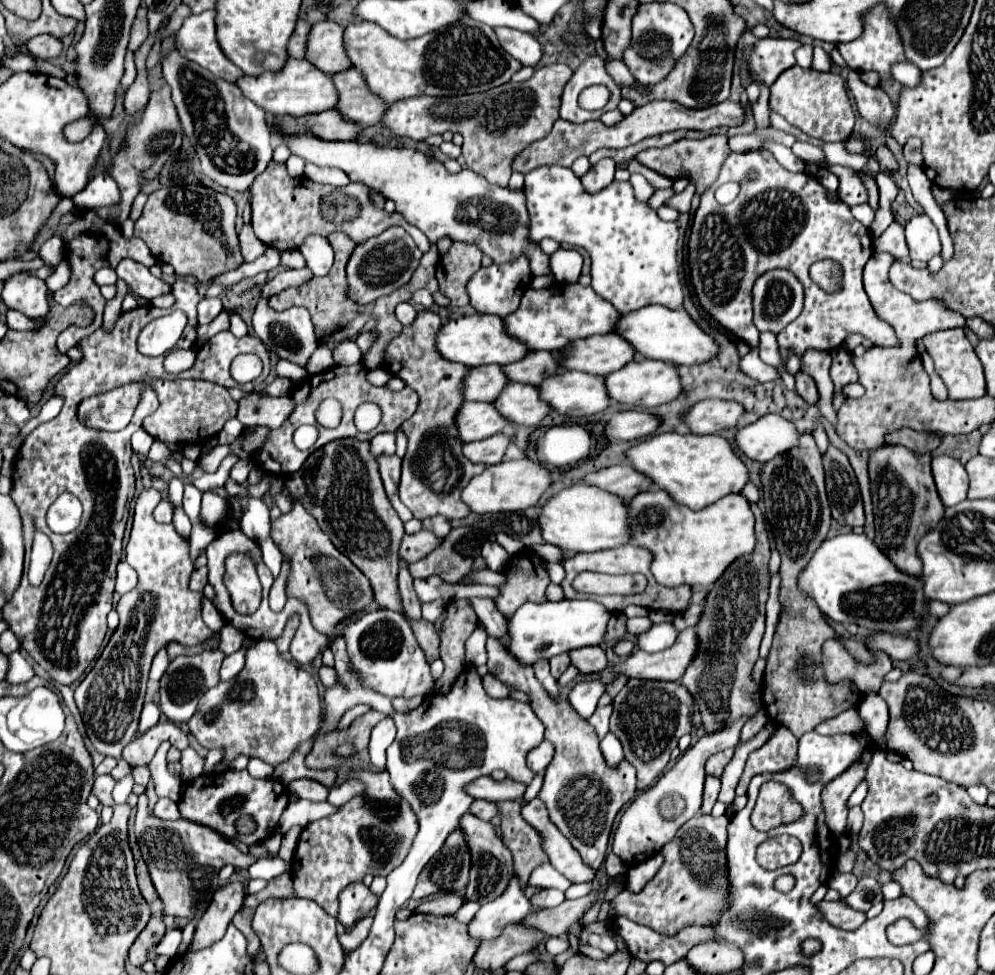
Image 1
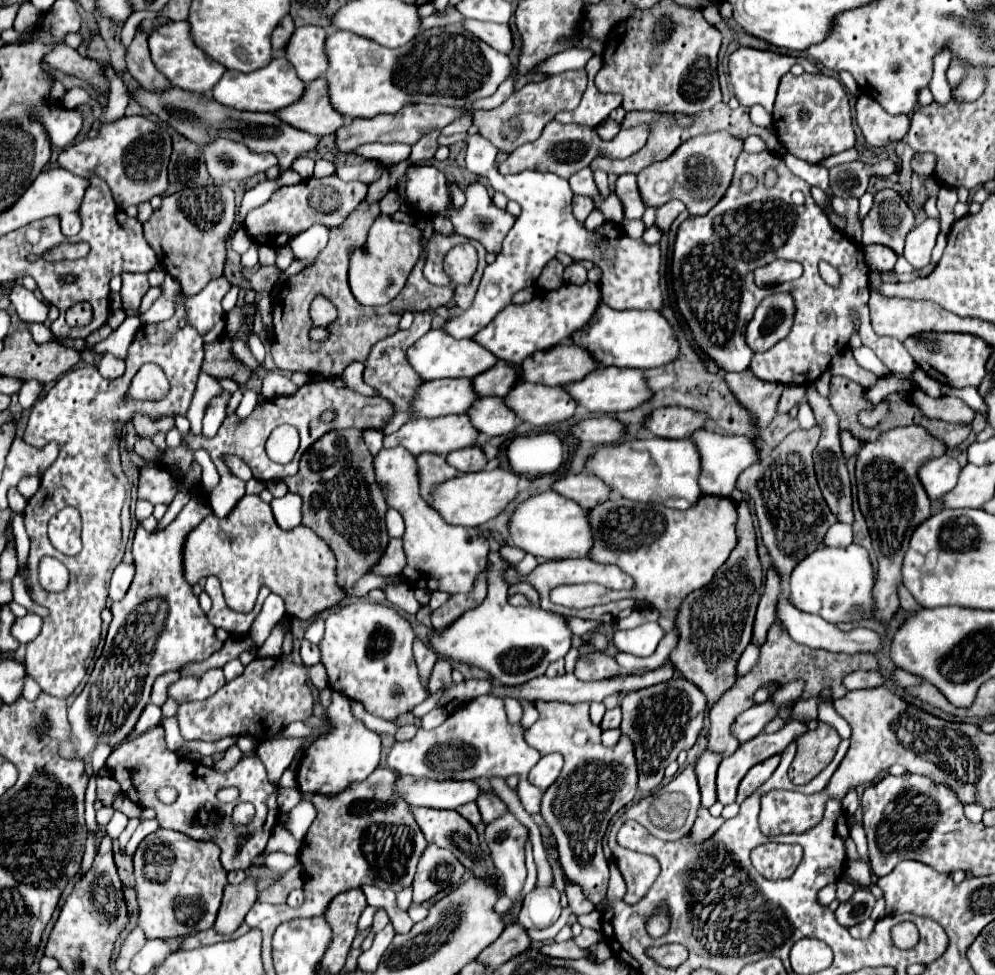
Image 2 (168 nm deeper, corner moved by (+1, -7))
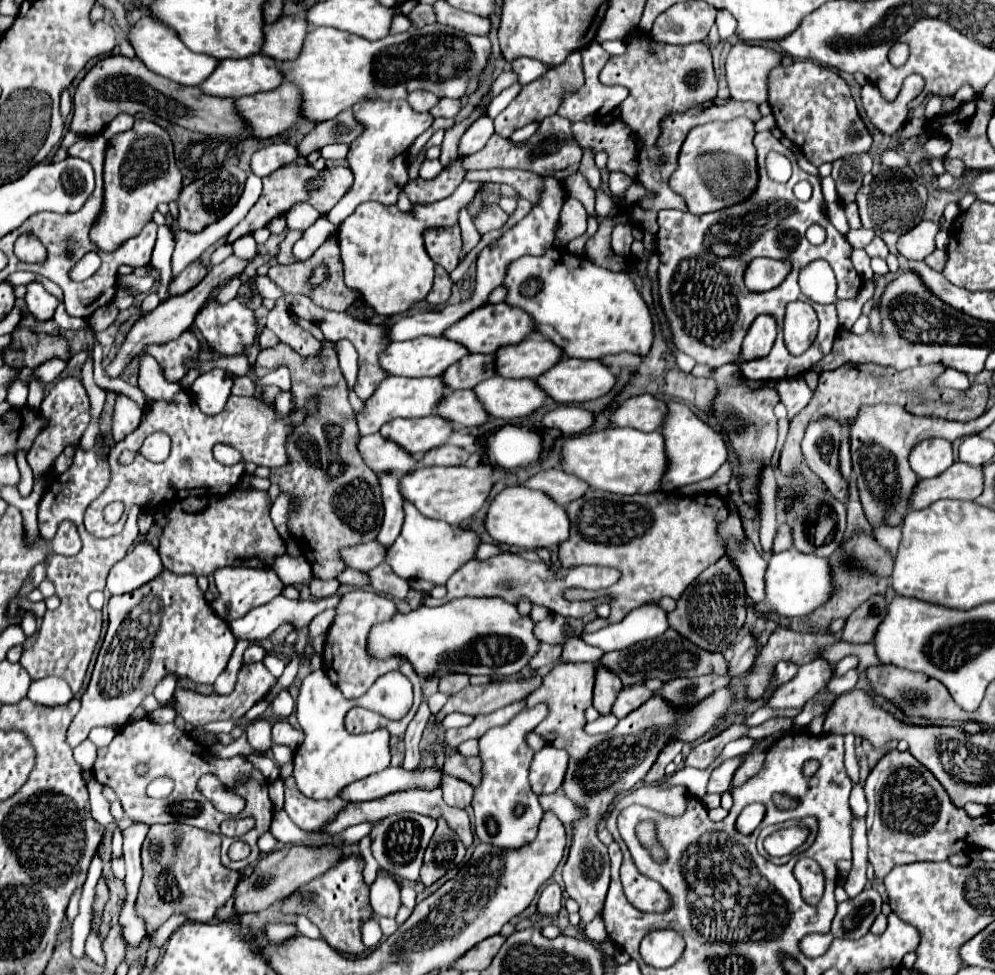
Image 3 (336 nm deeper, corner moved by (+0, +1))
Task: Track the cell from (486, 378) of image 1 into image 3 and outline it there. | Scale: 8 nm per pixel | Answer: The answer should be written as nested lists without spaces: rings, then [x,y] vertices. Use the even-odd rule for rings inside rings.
[[[388,376],[384,378],[374,394],[364,400],[364,408],[356,414],[358,430],[360,434],[372,434],[378,432],[382,424],[386,424],[392,418],[420,418],[434,414],[434,406],[438,406],[438,400],[446,394],[446,386],[442,386],[440,378],[398,378]]]

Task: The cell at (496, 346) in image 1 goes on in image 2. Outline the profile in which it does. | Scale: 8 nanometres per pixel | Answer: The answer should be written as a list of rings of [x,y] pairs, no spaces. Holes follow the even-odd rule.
[[[429,330],[419,342],[415,342],[407,350],[407,358],[423,380],[461,378],[461,376],[475,378],[477,374],[483,374],[485,370],[489,370],[489,366],[495,366],[499,360],[497,356],[489,354],[485,348],[477,346],[477,342],[473,342],[473,338],[463,338],[463,340],[449,338],[445,334],[445,330]]]

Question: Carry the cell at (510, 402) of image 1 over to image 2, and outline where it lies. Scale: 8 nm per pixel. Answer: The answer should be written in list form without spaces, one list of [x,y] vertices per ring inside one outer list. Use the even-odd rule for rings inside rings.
[[[479,398],[471,408],[469,408],[469,418],[473,426],[481,434],[489,436],[507,436],[513,434],[513,430],[519,426],[517,416],[513,410],[505,406],[503,398]]]

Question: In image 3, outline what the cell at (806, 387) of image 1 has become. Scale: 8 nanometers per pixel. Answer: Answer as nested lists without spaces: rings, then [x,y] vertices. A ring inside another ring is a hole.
[[[822,416],[810,422],[802,438],[802,454],[810,470],[824,480],[828,490],[838,500],[846,500],[848,486],[838,472],[840,434],[842,434],[842,424],[830,416]]]

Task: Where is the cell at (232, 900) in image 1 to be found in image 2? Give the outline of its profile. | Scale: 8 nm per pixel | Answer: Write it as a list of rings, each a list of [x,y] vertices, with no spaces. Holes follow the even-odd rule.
[[[245,880],[237,886],[233,886],[233,884],[225,886],[221,908],[219,908],[217,920],[213,924],[213,930],[217,934],[235,932],[241,926],[241,922],[245,920],[245,914],[251,910],[255,900],[257,900],[257,886],[253,880]]]

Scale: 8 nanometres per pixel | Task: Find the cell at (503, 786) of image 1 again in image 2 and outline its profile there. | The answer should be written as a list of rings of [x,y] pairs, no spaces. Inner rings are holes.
[[[401,778],[399,782],[401,796],[411,806],[425,806],[425,808],[439,808],[439,810],[455,810],[465,802],[475,802],[477,796],[483,794],[477,782],[461,782],[461,780],[413,780]]]

